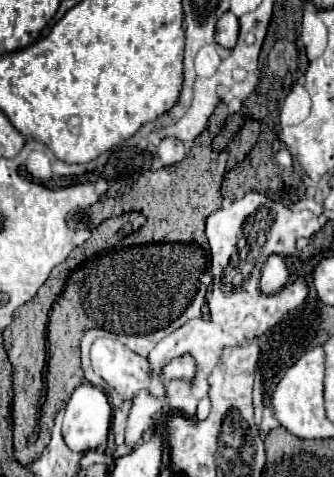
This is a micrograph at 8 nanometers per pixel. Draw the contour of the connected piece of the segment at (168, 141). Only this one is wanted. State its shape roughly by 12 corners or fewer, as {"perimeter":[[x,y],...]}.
{"perimeter":[[164,138],[158,156],[164,166],[178,164],[186,156],[180,140]]}

